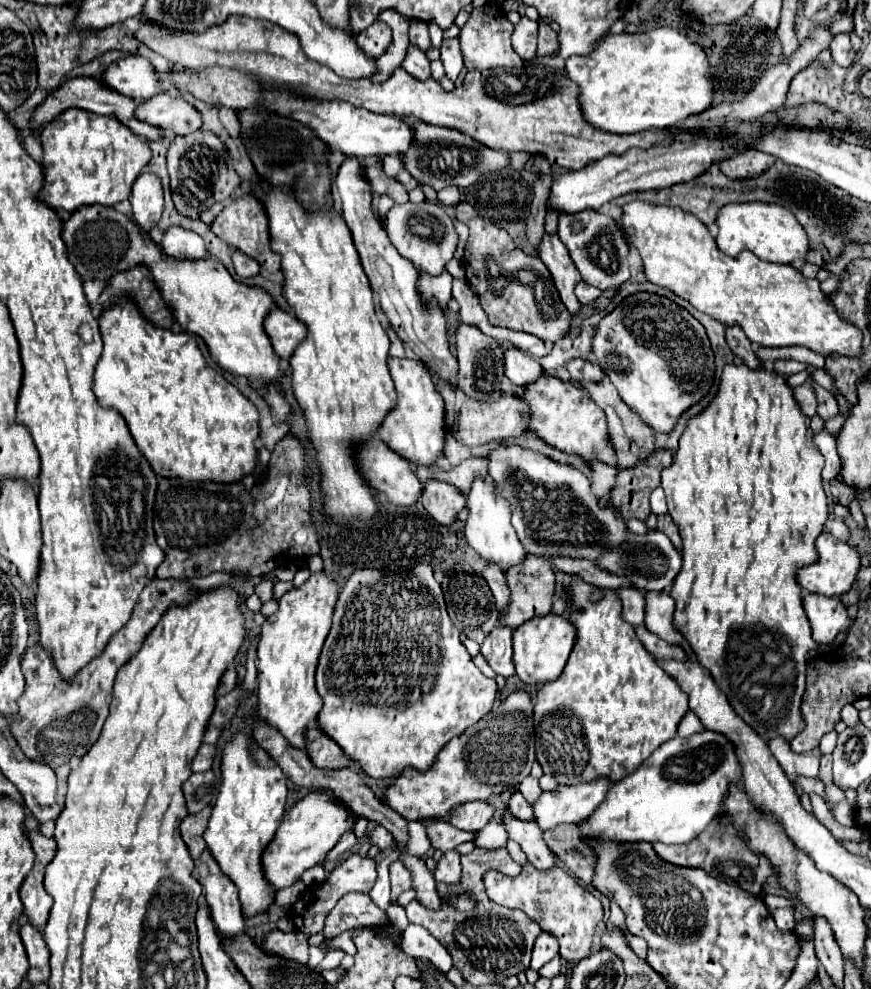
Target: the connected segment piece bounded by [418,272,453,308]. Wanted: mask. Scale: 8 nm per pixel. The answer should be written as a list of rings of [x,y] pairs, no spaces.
[[[420,272],[422,276],[422,292],[424,296],[436,296],[438,304],[442,308],[446,308],[448,298],[450,298],[450,288],[452,288],[453,277],[448,272],[442,272],[440,276],[426,276],[424,272]]]

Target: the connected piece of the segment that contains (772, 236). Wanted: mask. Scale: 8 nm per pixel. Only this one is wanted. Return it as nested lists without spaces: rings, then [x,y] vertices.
[[[764,202],[728,204],[718,214],[716,224],[720,228],[716,236],[716,244],[724,254],[732,258],[744,250],[750,250],[762,260],[792,264],[792,262],[802,262],[810,250],[806,230],[798,224],[798,220],[788,208],[778,204],[764,204]]]

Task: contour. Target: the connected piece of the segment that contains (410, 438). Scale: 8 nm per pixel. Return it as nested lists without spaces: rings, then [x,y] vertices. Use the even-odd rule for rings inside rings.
[[[390,358],[390,374],[396,384],[398,404],[390,416],[386,416],[386,422],[382,422],[382,428],[378,430],[378,436],[382,442],[386,442],[394,452],[408,458],[410,462],[432,466],[438,458],[444,458],[444,446],[446,446],[446,410],[444,400],[438,394],[428,370],[414,358]]]

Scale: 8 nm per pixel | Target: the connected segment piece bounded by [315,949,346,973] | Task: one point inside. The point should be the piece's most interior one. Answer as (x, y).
(333, 958)

